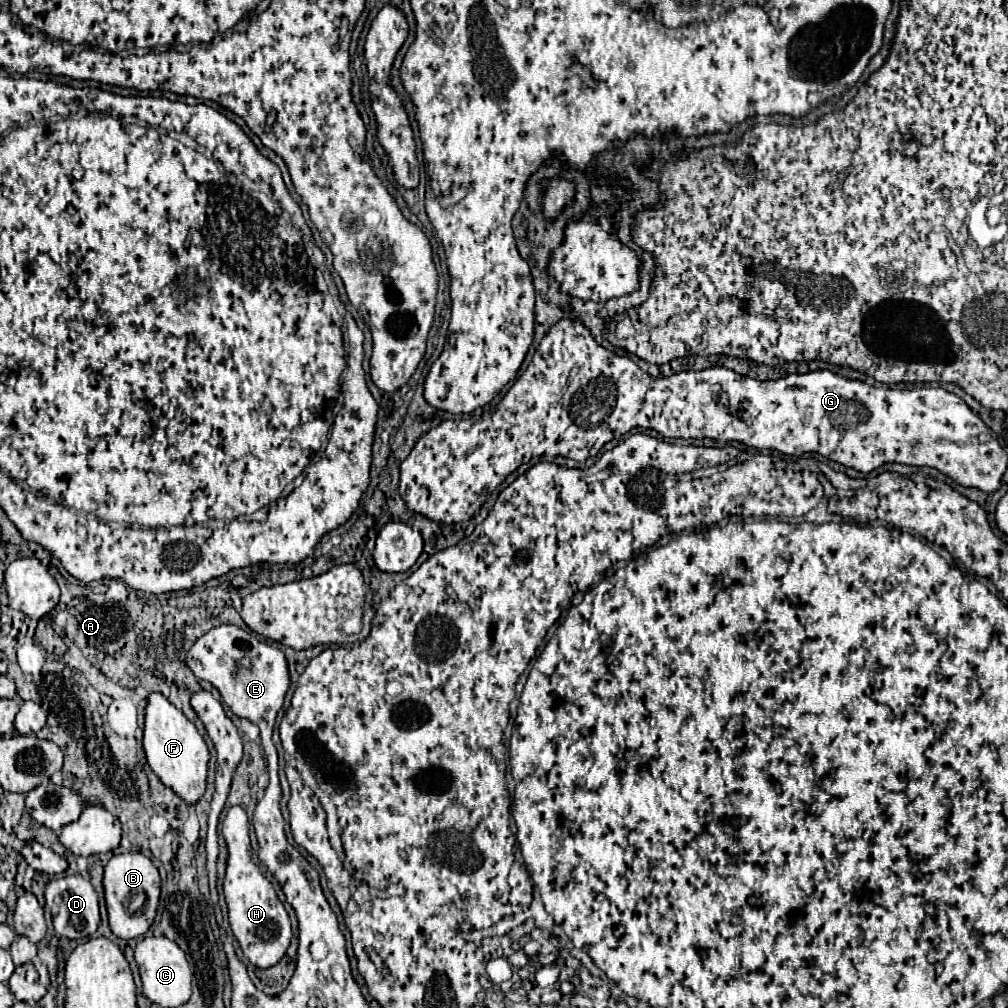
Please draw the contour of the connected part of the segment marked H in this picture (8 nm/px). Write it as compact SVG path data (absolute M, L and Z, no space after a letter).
M239 805L231 807L223 819L223 837L229 849L223 891L225 891L227 909L229 909L229 925L233 929L233 935L239 941L243 955L255 967L267 969L277 965L285 955L291 941L291 921L273 885L263 877L263 873L251 859L251 845L249 845L247 831L249 831L249 823L247 823L245 811Z

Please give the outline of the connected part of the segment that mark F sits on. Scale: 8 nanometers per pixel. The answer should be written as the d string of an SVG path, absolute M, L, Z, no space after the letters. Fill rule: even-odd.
M155 691L147 697L143 743L147 763L153 769L153 773L163 781L163 785L171 787L187 803L197 803L205 793L209 749L203 737L199 735L197 727L183 715L183 711L179 711L161 693Z

